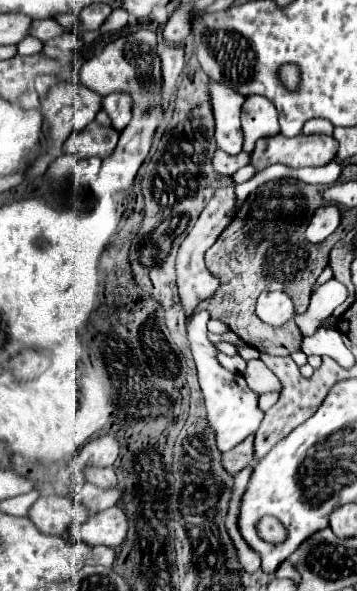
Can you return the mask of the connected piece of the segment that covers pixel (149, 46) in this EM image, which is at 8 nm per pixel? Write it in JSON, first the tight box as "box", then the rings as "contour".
{"box":[81,30,161,190],"contour":[[[139,30],[129,36],[121,36],[109,42],[99,54],[89,58],[81,68],[81,84],[93,92],[107,96],[123,92],[133,98],[133,118],[119,136],[117,148],[103,158],[101,182],[111,190],[125,190],[133,184],[139,166],[151,148],[151,138],[161,118],[161,60],[157,54],[157,34],[151,30]]]}

